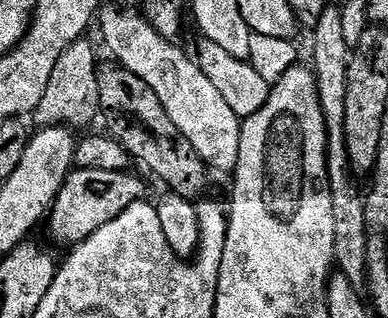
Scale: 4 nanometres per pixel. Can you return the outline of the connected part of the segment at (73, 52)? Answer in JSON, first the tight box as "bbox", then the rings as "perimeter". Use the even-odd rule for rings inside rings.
{"bbox":[33,39,101,130],"perimeter":[[[90,39],[78,40],[61,58],[57,58],[57,66],[53,70],[53,78],[49,78],[49,86],[35,107],[33,120],[44,128],[66,126],[71,130],[83,128],[95,120],[95,115],[100,115],[99,107],[99,73],[101,64],[95,61],[95,48],[90,44]]]}

